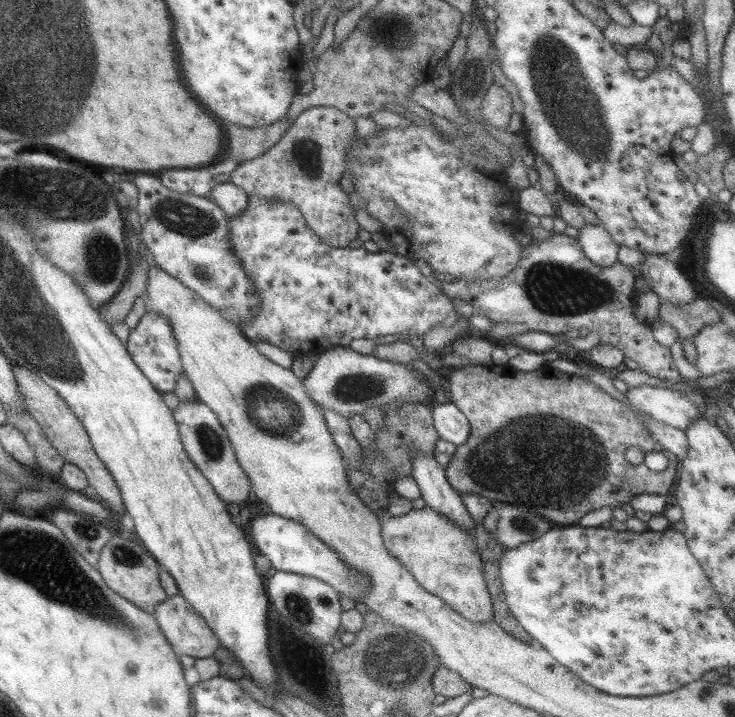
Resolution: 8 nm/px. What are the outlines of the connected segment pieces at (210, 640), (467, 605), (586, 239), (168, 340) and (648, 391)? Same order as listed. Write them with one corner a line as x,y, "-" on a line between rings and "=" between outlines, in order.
180,594
159,602
152,614
160,632
176,653
195,659
205,658
213,656
213,652
220,648
211,628
=
425,505
421,510
412,508
406,514
382,520
380,534
384,548
427,592
442,598
469,622
493,620
492,600
482,576
483,562
471,532
463,531
=
585,225
578,230
577,240
583,254
591,263
599,267
609,267
617,262
618,244
602,225
=
147,310
139,322
135,324
133,330
129,330
125,346
131,360
137,365
137,368
145,375
145,378
153,385
155,390
160,393
171,392
175,390
179,375
183,375
183,366
177,350
177,342
173,338
171,324
167,318
=
635,386
629,387
625,399
631,407
643,411
656,421
661,421
673,428
685,430
689,422
699,418
697,407
685,395
665,387

